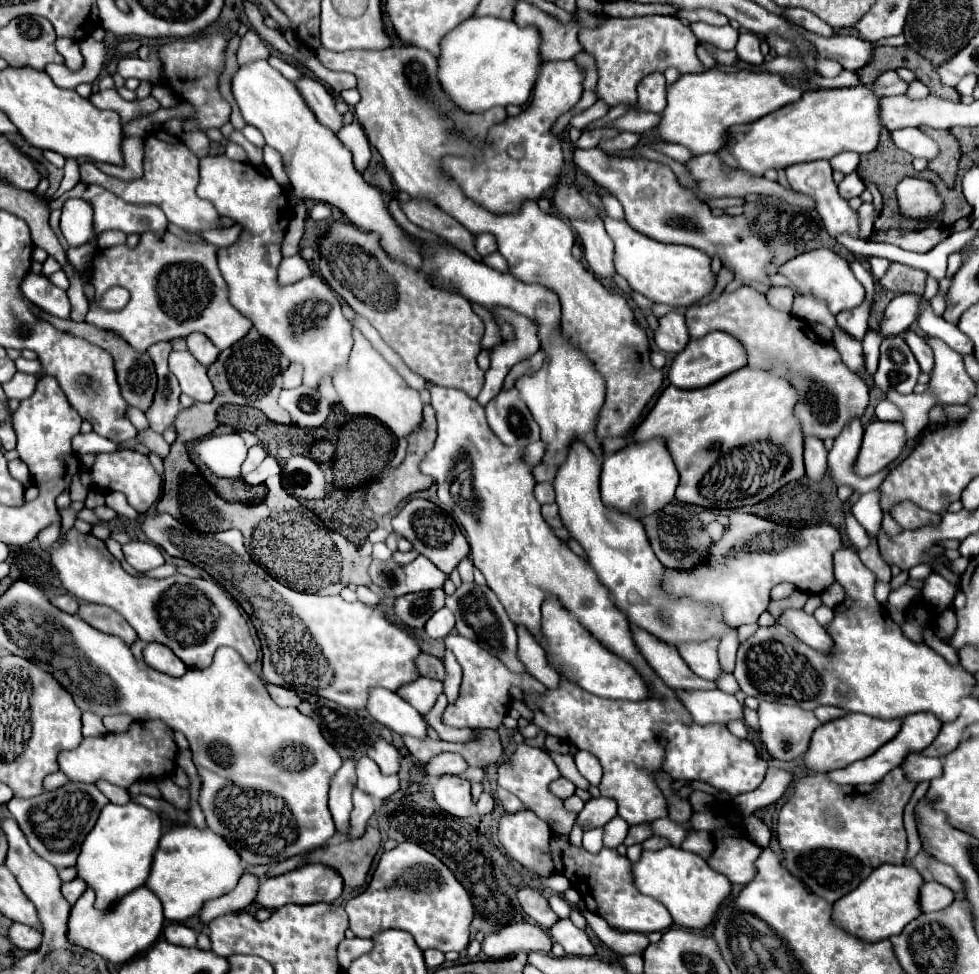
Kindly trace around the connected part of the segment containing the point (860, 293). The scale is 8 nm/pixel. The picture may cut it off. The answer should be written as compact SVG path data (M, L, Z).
M817 248L813 252L803 252L801 256L795 256L785 266L779 268L779 274L783 274L785 278L789 278L793 282L793 286L803 296L813 296L813 298L825 302L827 308L831 310L831 314L839 314L841 310L855 308L865 298L865 290L855 280L853 272L849 268L849 262L843 260L839 254L835 254L829 248Z

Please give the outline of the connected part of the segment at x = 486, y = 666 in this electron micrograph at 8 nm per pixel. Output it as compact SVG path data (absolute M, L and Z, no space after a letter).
M449 634L445 638L445 646L455 654L457 662L461 664L463 682L459 688L459 698L447 704L443 712L443 724L449 724L453 728L493 728L497 730L511 706L509 690L513 686L517 686L525 694L545 694L547 690L539 680L535 680L529 674L521 676L521 674L509 672L495 656L485 652L479 644L473 644L473 640L463 638L461 634Z

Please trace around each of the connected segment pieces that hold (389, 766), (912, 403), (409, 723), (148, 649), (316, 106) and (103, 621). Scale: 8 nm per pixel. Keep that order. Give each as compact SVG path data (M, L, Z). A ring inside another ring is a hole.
M379 738L371 748L369 748L369 758L377 762L377 766L381 768L381 772L385 774L397 774L399 766L401 766L401 758L399 752L393 744L385 742L383 738Z
M889 392L887 398L891 402L895 402L901 410L903 410L903 416L905 416L905 430L907 430L907 436L909 438L915 438L923 428L925 424L929 424L929 410L933 408L933 398L929 394L907 394L907 396L901 396L897 392Z
M373 688L369 694L367 712L379 724L391 728L399 736L427 736L427 724L423 722L421 714L391 690Z
M151 642L143 648L143 660L145 664L153 666L157 672L165 672L167 676L183 676L187 672L187 666L163 644Z
M301 76L295 82L295 88L301 92L305 104L309 104L309 108L313 110L313 114L317 116L317 120L321 124L325 124L333 132L337 132L343 126L341 114L337 114L335 102L333 102L331 94L323 88L321 82L317 82L315 78L309 78L309 76Z
M81 602L75 616L81 616L81 620L85 620L89 626L97 628L99 632L105 632L109 636L119 636L121 640L125 640L125 644L133 644L137 640L135 630L115 610L111 610L107 606Z

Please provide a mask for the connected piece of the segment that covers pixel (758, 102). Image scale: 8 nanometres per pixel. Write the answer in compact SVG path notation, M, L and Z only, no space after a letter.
M707 70L701 74L681 74L677 82L667 86L667 106L659 114L661 122L655 126L655 130L663 142L681 144L693 156L699 156L705 152L721 150L727 140L727 128L735 124L755 122L761 116L775 112L799 98L801 90L787 86L775 74L723 74L717 70Z

